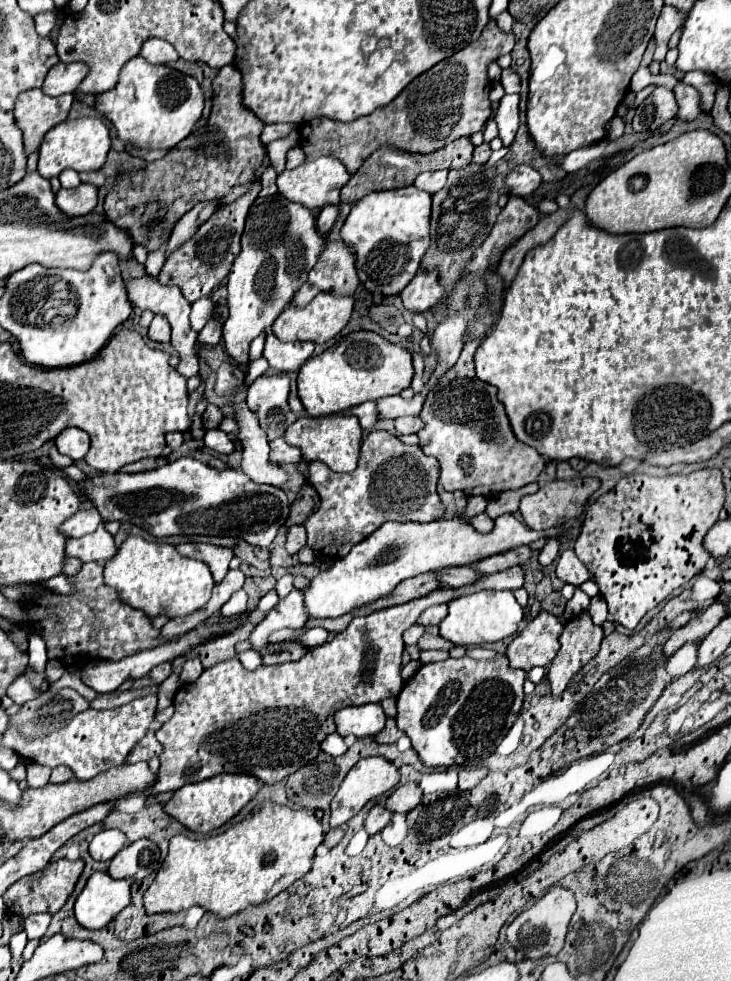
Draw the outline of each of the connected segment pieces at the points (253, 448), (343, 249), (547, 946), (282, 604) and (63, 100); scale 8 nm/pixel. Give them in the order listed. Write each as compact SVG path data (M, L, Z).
M246 391L234 395L232 399L236 409L236 419L240 425L240 443L242 443L242 471L254 481L254 483L266 483L274 487L284 487L290 479L290 475L268 457L268 439L266 433L262 433L258 419L250 409L246 407Z
M324 239L324 251L316 267L310 271L308 281L296 291L286 307L302 307L308 305L318 293L334 293L340 297L356 299L356 289L360 287L360 279L356 275L356 259L354 249L346 245L342 239L332 241Z
M552 887L534 907L522 911L506 929L506 939L508 943L524 957L524 959L532 959L538 961L546 955L558 955L564 939L566 939L566 927L572 919L572 913L576 911L576 901L574 895L564 889L564 887Z
M292 589L284 599L278 601L276 607L270 609L270 613L256 625L256 629L250 635L250 643L256 651L264 649L268 645L268 637L274 631L280 631L284 627L302 627L306 623L306 613L302 613L302 593L300 589Z
M30 89L18 97L14 115L18 127L24 133L26 155L30 155L40 147L40 141L48 129L66 121L72 103L74 103L72 93L50 97L44 95L42 89L34 89L34 91Z

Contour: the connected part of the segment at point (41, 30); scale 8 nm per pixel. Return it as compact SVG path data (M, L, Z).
M40 13L40 15L36 15L34 21L36 21L38 35L40 37L48 37L52 27L54 27L54 23L56 23L56 13Z

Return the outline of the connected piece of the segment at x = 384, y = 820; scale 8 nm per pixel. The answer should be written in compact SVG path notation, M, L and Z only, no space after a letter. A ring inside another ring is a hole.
M374 805L374 807L370 809L370 813L368 813L368 817L366 817L366 823L364 823L366 831L368 831L370 835L382 831L382 829L392 821L392 815L394 815L394 813L388 811L384 805Z

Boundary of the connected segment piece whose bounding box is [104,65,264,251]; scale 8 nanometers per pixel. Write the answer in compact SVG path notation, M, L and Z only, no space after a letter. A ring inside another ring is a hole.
M234 65L222 67L212 87L214 107L208 123L180 141L174 149L170 149L164 159L146 163L146 167L140 171L126 171L124 177L116 179L112 191L104 199L106 217L120 229L130 229L134 235L134 243L144 243L148 251L154 251L160 245L162 233L174 227L182 213L192 209L194 203L204 199L230 203L244 191L248 191L248 185L256 179L254 169L260 167L264 157L264 149L260 143L262 121L242 103L240 71L234 69ZM150 199L160 201L162 207L154 217L152 237L146 239L146 231L142 229L142 211Z

